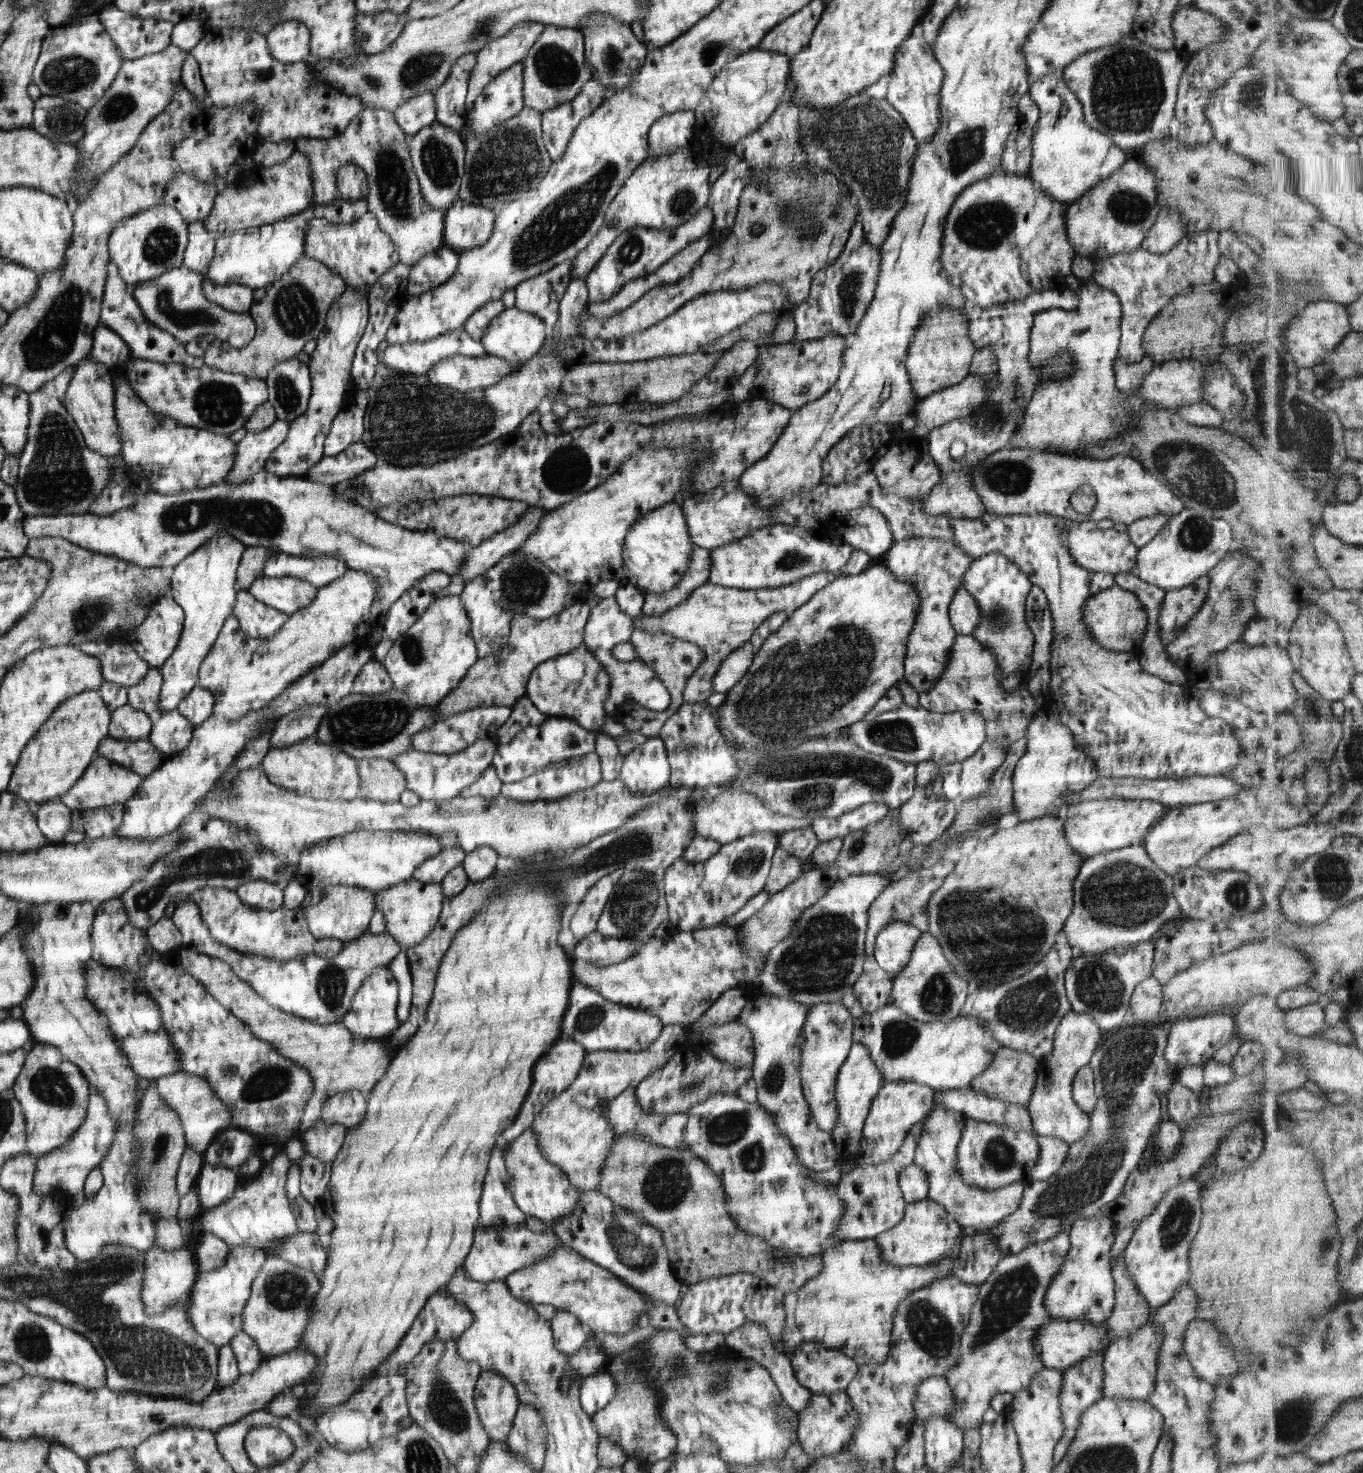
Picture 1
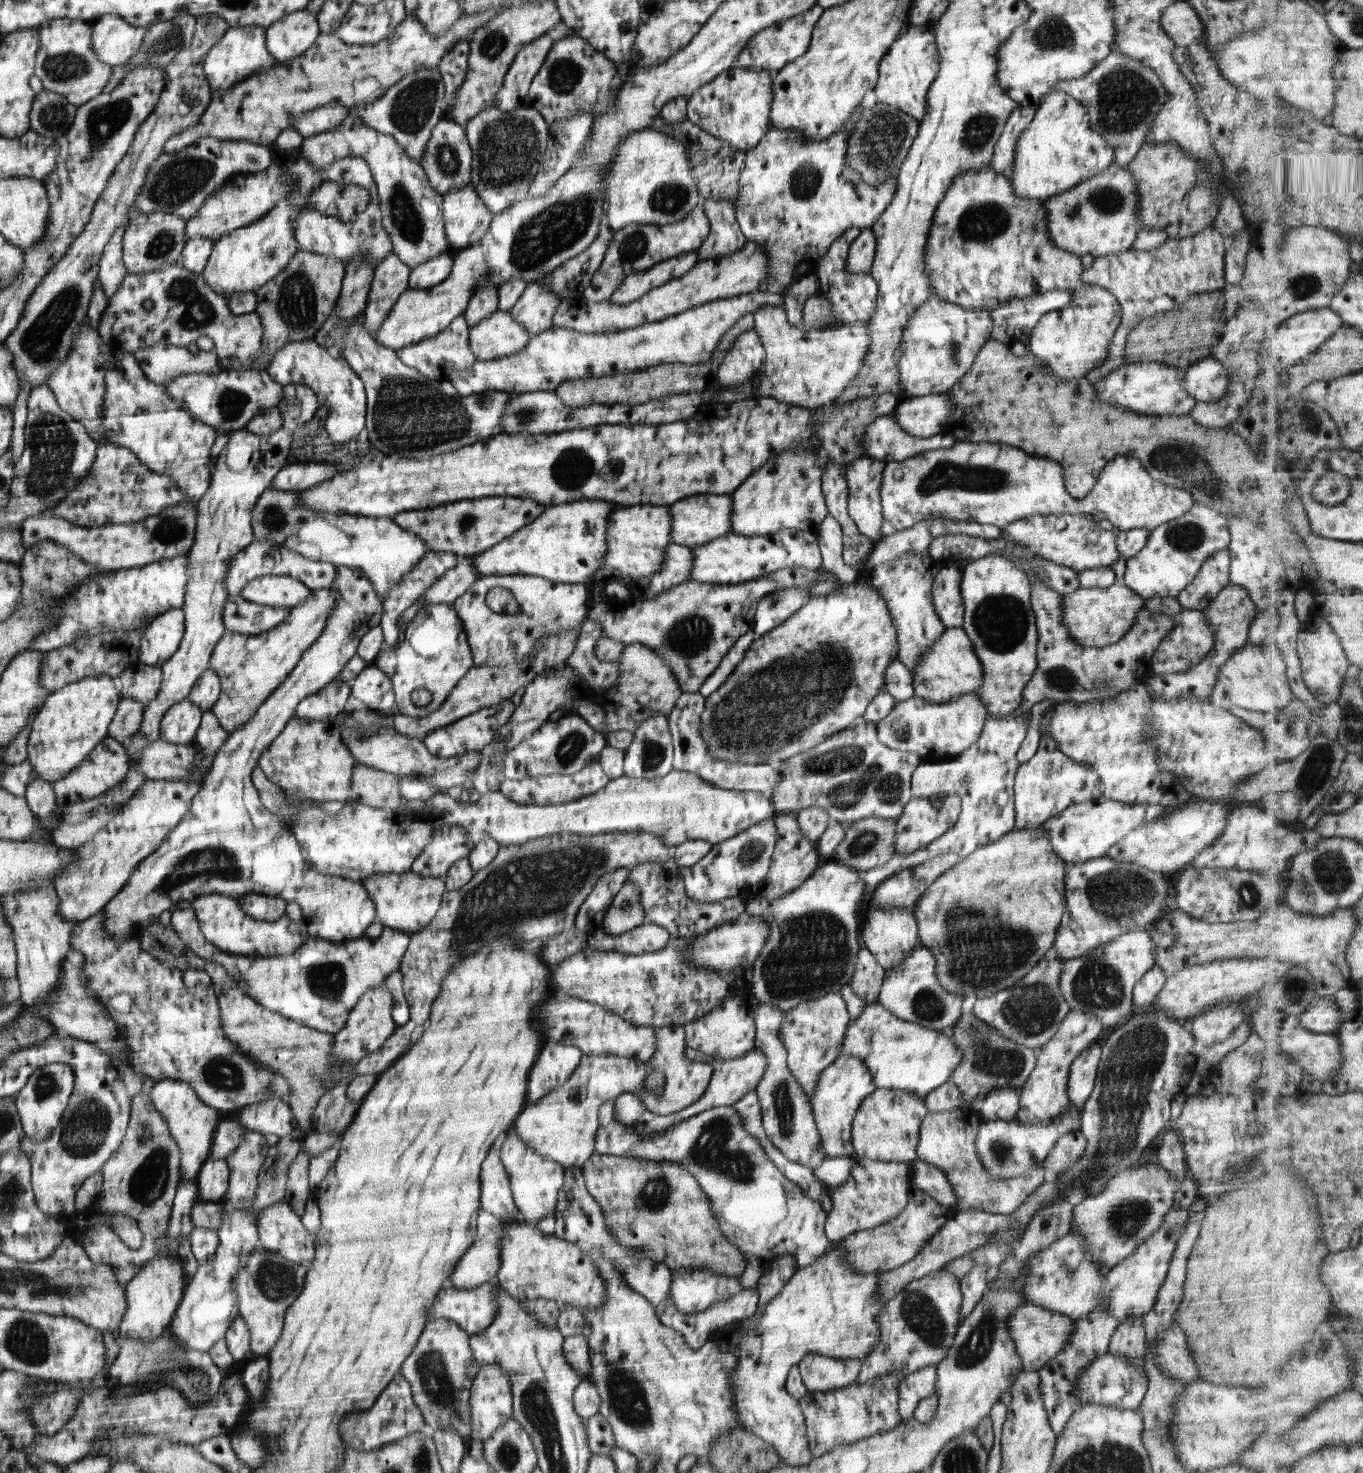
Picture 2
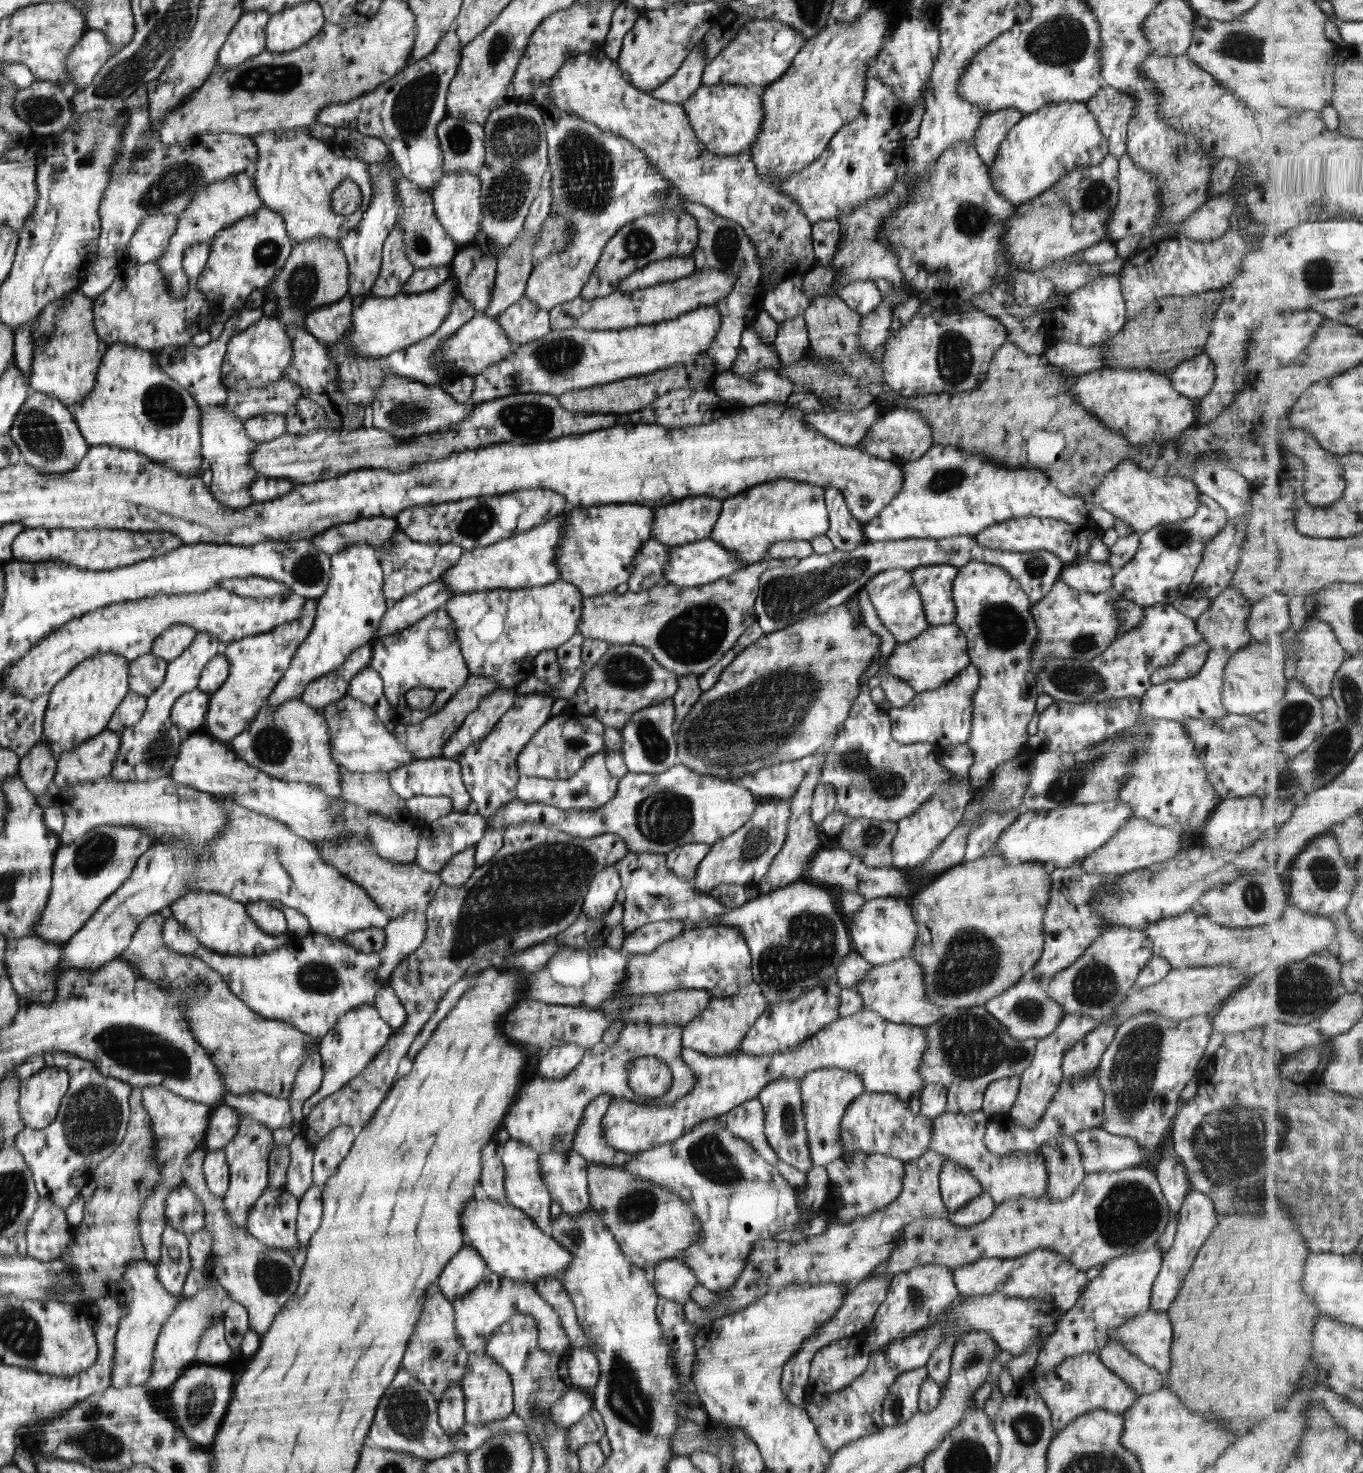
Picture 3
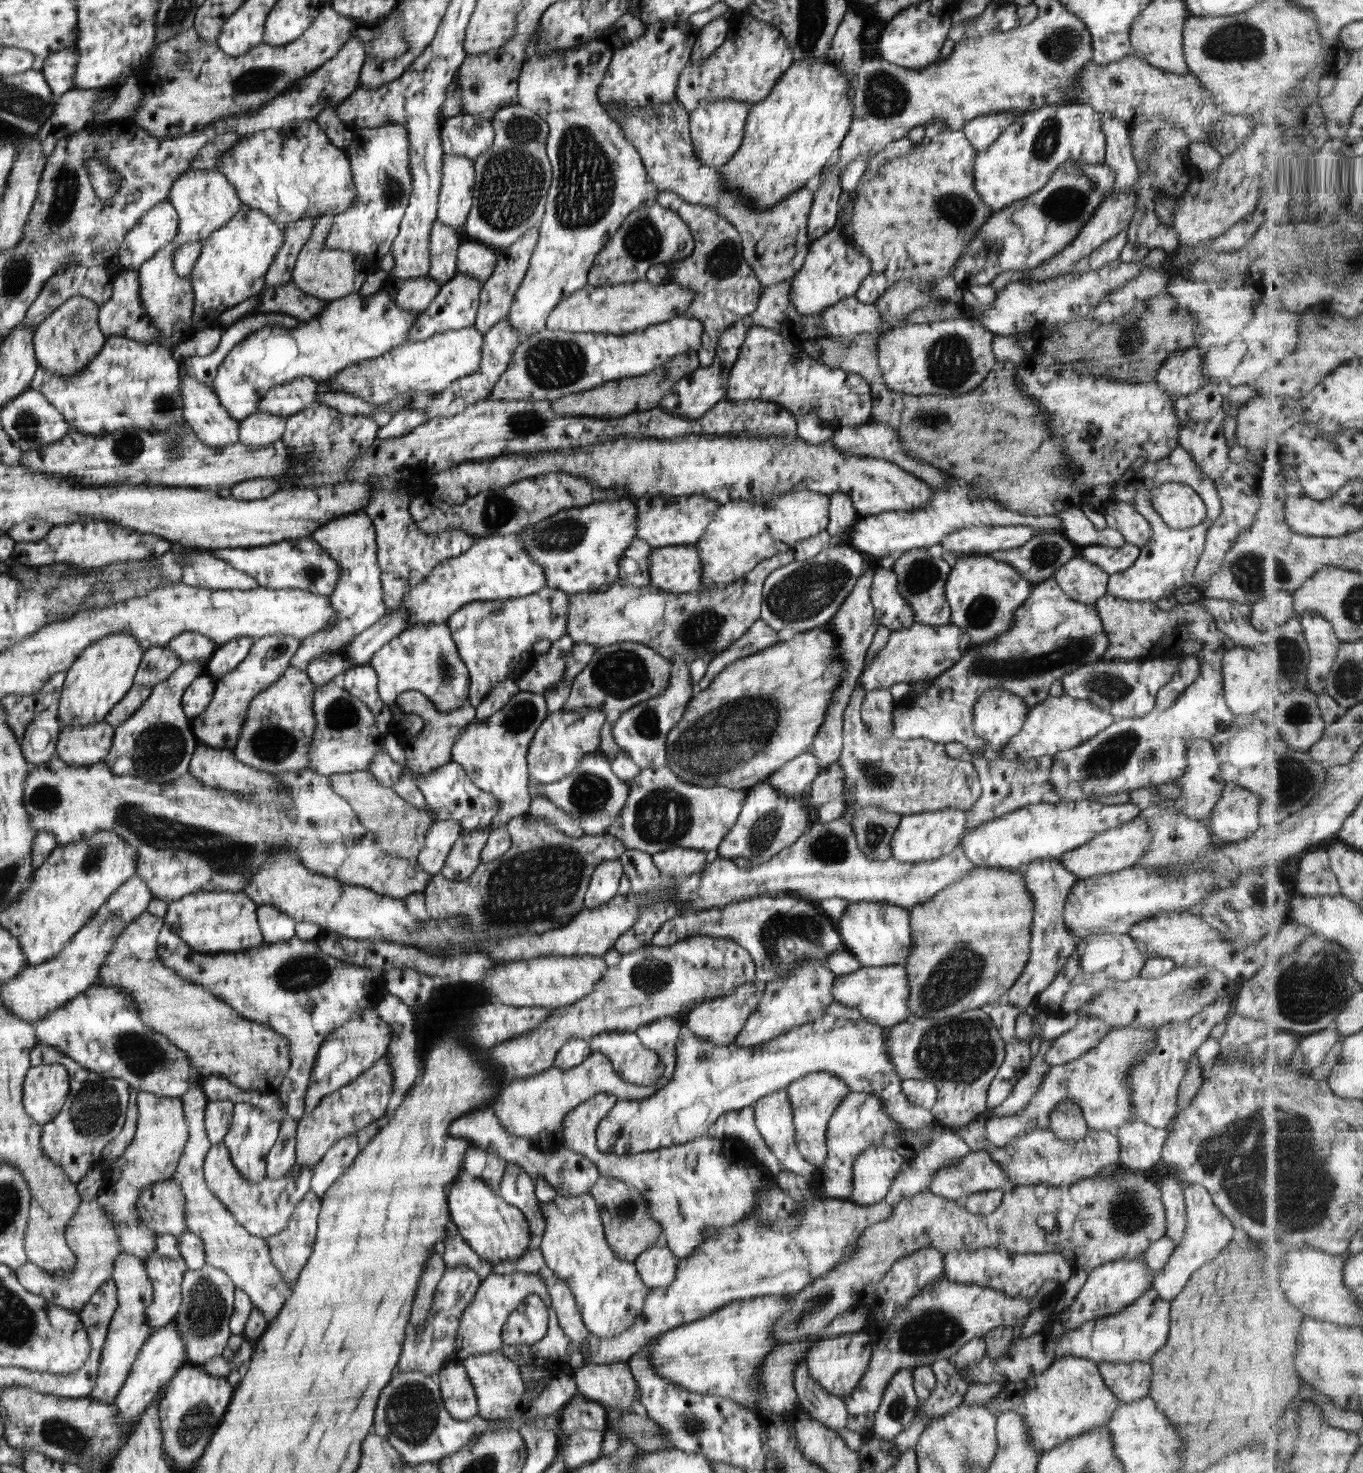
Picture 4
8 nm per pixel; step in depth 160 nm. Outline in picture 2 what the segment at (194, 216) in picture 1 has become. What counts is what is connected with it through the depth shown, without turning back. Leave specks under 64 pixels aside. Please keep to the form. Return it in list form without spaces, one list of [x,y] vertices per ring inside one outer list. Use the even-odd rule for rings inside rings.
[[[206,136],[198,138],[191,145],[183,148],[181,152],[171,152],[167,156],[167,168],[151,168],[151,178],[147,178],[147,190],[143,190],[143,198],[139,198],[139,206],[132,206],[132,215],[150,212],[170,212],[179,215],[184,220],[191,218],[203,204],[204,198],[213,194],[217,188],[221,188],[231,178],[239,173],[254,173],[265,170],[271,163],[271,155],[267,146],[250,141],[220,140]]]

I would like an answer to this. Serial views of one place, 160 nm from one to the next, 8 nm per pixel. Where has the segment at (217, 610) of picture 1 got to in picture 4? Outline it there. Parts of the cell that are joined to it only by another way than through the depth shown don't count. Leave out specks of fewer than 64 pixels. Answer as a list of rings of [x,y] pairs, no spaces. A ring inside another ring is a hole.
[[[179,376],[179,380],[184,422],[198,435],[198,439],[211,448],[224,448],[229,444],[238,443],[239,422],[218,401],[214,391],[194,378]],[[181,661],[167,680],[152,686],[150,696],[135,714],[114,727],[114,738],[103,760],[112,773],[162,784],[175,781],[188,772],[190,756],[194,753],[197,740],[191,730],[192,719],[186,718],[186,712],[182,710],[182,694],[204,671],[205,664],[199,661]]]

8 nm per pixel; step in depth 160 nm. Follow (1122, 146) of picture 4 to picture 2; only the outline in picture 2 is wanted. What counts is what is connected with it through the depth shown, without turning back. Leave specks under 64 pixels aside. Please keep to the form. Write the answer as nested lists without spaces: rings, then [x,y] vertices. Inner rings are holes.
[[[1109,51],[1087,71],[1087,74],[1079,78],[1057,81],[1050,86],[1050,91],[1063,91],[1086,108],[1091,130],[1102,135],[1103,140],[1112,146],[1115,151],[1114,162],[1121,167],[1124,167],[1135,156],[1139,147],[1145,142],[1152,120],[1170,97],[1151,67],[1144,67],[1141,61],[1130,59],[1115,51]]]

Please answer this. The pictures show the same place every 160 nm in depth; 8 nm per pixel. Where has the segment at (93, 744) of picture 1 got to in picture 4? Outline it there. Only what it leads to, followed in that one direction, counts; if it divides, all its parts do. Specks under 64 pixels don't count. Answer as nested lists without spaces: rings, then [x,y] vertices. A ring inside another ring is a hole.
[[[114,632],[92,642],[78,654],[78,658],[64,671],[65,678],[58,701],[55,702],[57,720],[62,726],[95,725],[122,701],[134,684],[134,674],[141,664],[143,649],[137,639],[124,632]]]

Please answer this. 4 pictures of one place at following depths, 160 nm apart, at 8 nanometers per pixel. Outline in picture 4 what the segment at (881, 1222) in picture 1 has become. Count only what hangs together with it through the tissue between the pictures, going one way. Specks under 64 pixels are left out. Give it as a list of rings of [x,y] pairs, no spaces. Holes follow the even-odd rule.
[[[869,1146],[851,1163],[850,1203],[861,1206],[875,1205],[883,1200],[905,1159],[886,1146]]]

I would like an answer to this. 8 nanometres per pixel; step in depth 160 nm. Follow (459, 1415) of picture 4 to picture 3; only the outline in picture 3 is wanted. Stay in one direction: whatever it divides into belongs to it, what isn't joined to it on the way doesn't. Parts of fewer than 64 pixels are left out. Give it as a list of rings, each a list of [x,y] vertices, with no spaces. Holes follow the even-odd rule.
[[[459,1382],[448,1386],[438,1401],[436,1419],[444,1434],[456,1434],[465,1423],[464,1396],[460,1386]]]

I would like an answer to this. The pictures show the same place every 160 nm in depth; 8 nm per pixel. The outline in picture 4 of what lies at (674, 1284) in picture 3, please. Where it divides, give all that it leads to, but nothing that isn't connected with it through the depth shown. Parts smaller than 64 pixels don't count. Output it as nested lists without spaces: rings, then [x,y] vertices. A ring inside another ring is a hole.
[[[655,1242],[653,1247],[643,1251],[635,1258],[633,1266],[648,1289],[659,1288],[673,1282],[676,1260],[665,1244]]]

